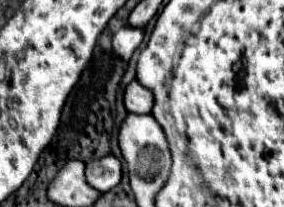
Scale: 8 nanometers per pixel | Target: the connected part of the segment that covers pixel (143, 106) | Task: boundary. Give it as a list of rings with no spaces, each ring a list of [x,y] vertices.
[[[136,80],[130,82],[124,90],[124,108],[132,114],[148,114],[152,110],[152,92],[142,88]]]

